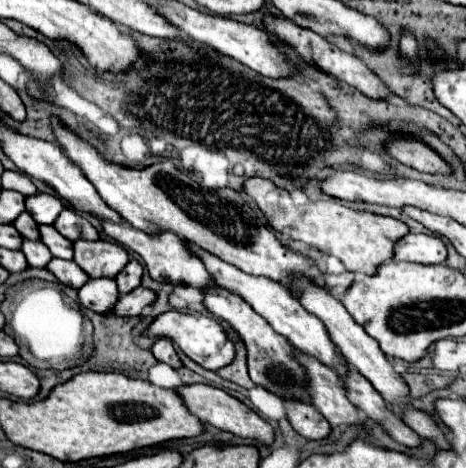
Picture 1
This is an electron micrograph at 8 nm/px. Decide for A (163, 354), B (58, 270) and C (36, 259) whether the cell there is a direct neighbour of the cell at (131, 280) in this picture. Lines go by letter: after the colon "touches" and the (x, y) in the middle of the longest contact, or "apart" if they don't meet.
A: apart
B: apart
C: apart

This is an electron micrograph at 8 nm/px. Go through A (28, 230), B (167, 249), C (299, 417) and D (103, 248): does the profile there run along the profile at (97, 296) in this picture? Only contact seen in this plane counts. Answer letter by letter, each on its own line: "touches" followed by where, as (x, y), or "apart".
A: apart
B: apart
C: apart
D: touches (102, 276)

